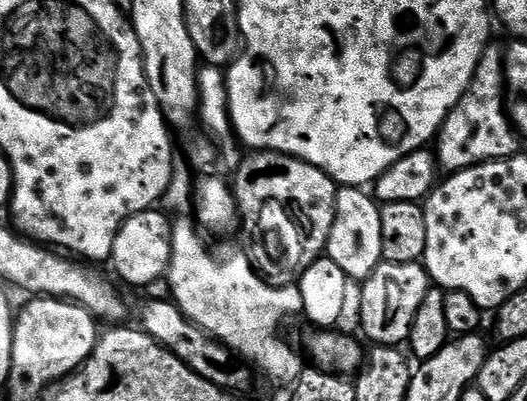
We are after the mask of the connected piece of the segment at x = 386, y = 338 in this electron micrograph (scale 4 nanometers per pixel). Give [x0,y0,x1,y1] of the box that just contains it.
[360,260,431,347]

